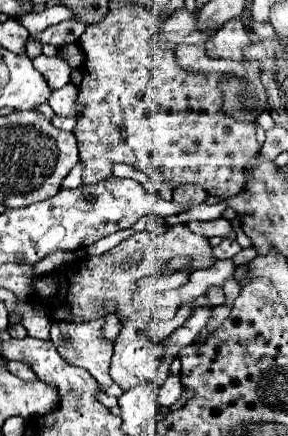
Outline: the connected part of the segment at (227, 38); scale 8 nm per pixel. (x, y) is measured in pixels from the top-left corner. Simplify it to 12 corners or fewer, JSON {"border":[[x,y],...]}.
{"border":[[232,19],[206,41],[212,57],[242,59],[250,43],[240,19]]}

